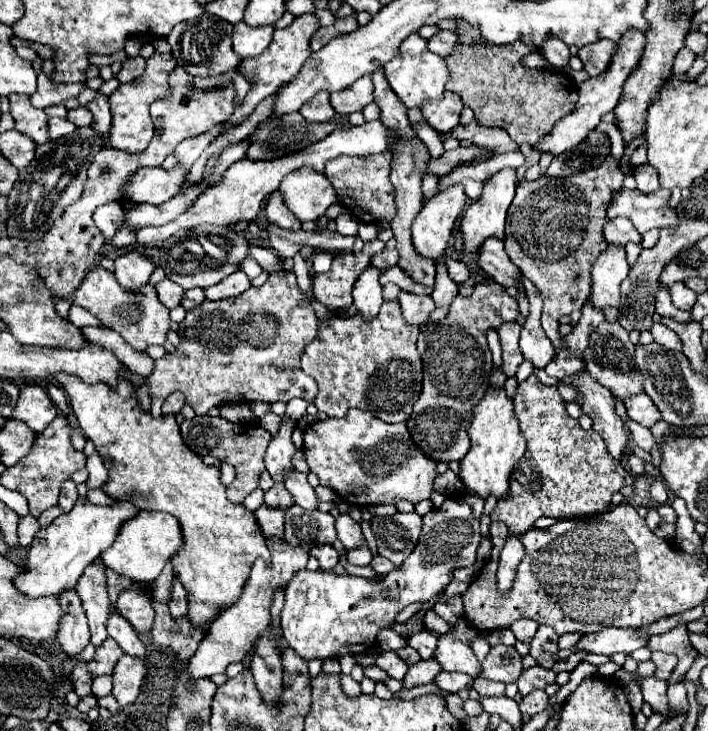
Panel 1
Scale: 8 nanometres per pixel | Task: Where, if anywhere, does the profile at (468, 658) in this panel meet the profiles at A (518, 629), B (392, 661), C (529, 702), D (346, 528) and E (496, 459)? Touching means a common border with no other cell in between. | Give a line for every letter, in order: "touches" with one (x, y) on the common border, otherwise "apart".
A: apart
B: apart
C: apart
D: apart
E: apart

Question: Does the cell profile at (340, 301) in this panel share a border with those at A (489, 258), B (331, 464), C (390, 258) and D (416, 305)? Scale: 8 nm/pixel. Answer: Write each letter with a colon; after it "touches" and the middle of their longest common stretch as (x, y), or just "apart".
A: apart
B: apart
C: touches (374, 254)
D: apart

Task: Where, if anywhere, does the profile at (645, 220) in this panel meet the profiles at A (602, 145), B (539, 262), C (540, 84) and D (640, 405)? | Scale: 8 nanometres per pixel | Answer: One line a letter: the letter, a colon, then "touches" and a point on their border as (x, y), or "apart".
A: apart
B: touches (609, 203)
C: apart
D: apart

